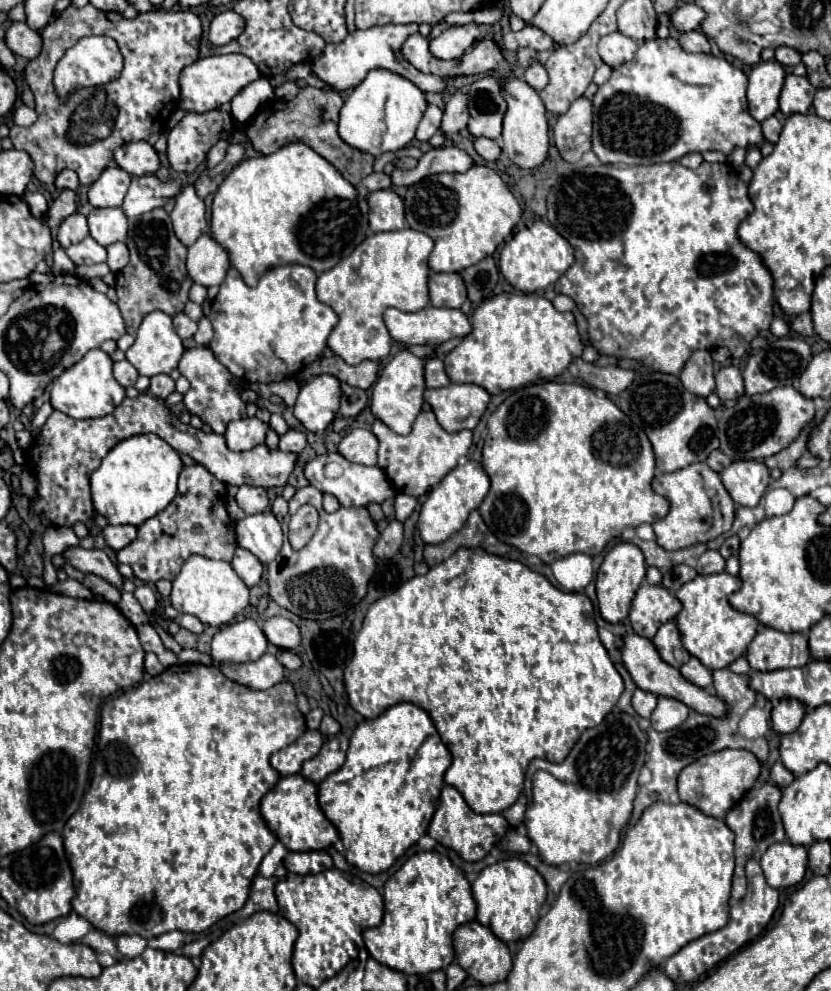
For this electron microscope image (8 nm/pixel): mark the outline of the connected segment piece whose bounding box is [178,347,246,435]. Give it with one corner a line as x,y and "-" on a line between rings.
192,347
188,349
180,363
178,363
180,373
190,381
190,391
184,395
184,405
190,413
198,415
202,421
206,421
214,433
224,433
226,425
236,419
246,417
246,403
240,399
238,391
230,385
232,375
228,369
212,355
208,347

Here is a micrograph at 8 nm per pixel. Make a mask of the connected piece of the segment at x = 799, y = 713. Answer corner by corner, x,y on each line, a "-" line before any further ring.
780,699
780,703
772,709
772,723
776,733
792,733
798,729
802,717
806,713
806,707
798,699

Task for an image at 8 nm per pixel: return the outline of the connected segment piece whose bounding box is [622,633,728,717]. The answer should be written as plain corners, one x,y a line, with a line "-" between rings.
630,633
624,637
624,651
622,651
622,661
624,667
628,669
628,673
632,675
634,683
650,693
656,693
658,697
672,697
678,701
684,701
684,705
688,705
690,709
694,709
696,713
708,713
710,717
724,717
724,713
728,713
728,709
724,709
724,701
720,701
720,697
716,697
716,693
710,693
706,689
700,689
698,685
692,685
690,681
684,681
682,673
678,669
674,669
672,665
664,663
658,657
656,647
652,645
650,639
640,637
636,633

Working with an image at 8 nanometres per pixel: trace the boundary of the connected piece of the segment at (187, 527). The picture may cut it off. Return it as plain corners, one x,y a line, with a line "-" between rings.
202,465
184,467
178,479
178,495
164,511
138,527
136,539
118,551
118,563
128,563
140,581
156,583
160,579
174,581
184,561
188,561
192,555
232,561
236,549
236,533
234,521
226,511
224,497
226,485

